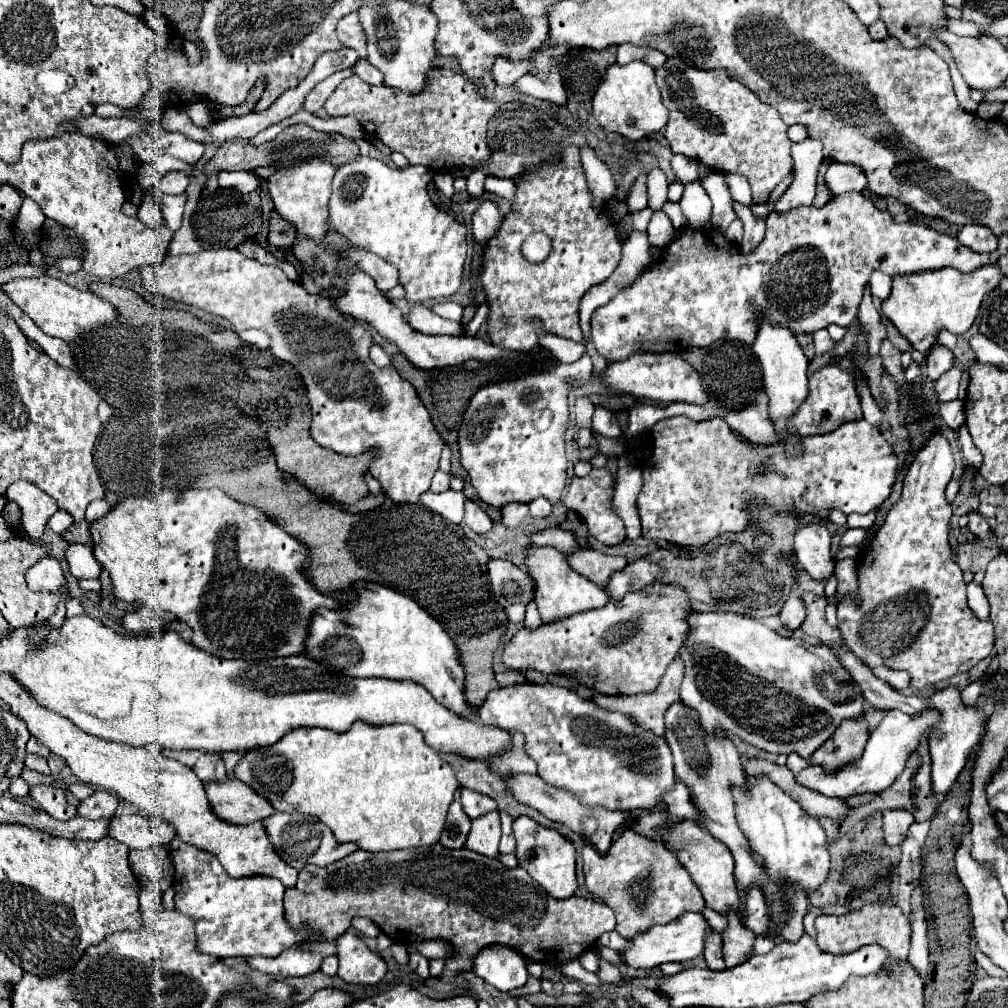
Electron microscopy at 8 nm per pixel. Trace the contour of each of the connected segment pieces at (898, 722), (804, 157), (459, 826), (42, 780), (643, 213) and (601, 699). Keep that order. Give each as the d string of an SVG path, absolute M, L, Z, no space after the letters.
M923 709L921 713L915 713L915 715L907 715L903 711L887 711L887 715L883 717L883 721L879 723L879 727L875 731L871 731L869 735L869 741L867 741L867 747L863 751L863 757L861 761L845 769L841 769L839 773L833 773L833 775L827 775L821 767L805 767L803 771L799 771L799 775L795 775L797 783L801 783L803 787L809 787L813 791L819 791L827 797L849 797L849 795L855 795L855 793L865 793L865 791L885 791L889 789L897 777L903 773L905 769L905 763L909 761L911 753L917 751L919 747L919 741L925 733L929 733L929 729L937 727L941 723L941 713L937 713L937 709Z
M805 139L805 141L793 145L791 155L795 161L795 169L793 169L795 177L793 177L791 187L781 195L775 209L767 209L765 203L751 205L751 209L757 217L765 219L769 215L769 211L785 213L795 207L811 207L813 205L817 171L825 159L823 157L823 143L819 139Z
M459 787L455 791L455 799L449 805L445 827L443 827L441 839L439 839L439 843L447 849L461 849L465 845L465 837L471 829L471 819L465 815L465 811L461 807L461 789L463 787Z
M29 767L23 769L21 777L23 777L29 785L51 785L51 783L53 783L53 777L51 777L51 775L41 775L41 773L37 773L37 771L29 769Z
M645 207L645 209L641 209L641 211L633 211L633 213L629 213L629 217L631 217L631 221L633 221L633 227L637 229L637 231L645 231L647 229L647 223L649 223L649 219L651 219L651 209L649 207Z
M677 657L671 665L669 671L665 671L661 685L655 689L651 695L593 695L593 701L597 705L603 705L613 711L623 711L625 715L631 715L639 723L643 723L647 729L663 737L665 725L663 725L663 715L669 709L671 703L679 701L679 687L683 679L683 661Z

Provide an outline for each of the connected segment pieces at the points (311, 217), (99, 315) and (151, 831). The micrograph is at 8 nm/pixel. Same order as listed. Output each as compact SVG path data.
M313 159L309 163L299 163L295 167L279 169L267 179L267 189L271 193L277 213L287 221L291 221L299 231L303 231L311 239L323 237L327 229L327 201L329 201L331 179L335 171L337 169L331 163Z
M41 275L41 277L35 277L35 279L9 281L9 283L3 285L3 291L13 299L13 303L17 307L21 307L37 323L37 327L43 333L47 333L51 337L59 337L65 343L79 341L87 333L91 333L93 329L119 319L119 311L111 303L103 301L95 293L79 291L75 287L69 287L61 279L55 279L55 277L49 277L49 275Z
M123 815L115 817L111 829L111 837L129 849L143 849L143 845L167 845L175 835L173 825L167 821L153 821L143 815Z

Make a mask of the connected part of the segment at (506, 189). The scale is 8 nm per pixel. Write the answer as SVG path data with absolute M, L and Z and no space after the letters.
M487 177L485 179L485 189L491 193L501 195L503 199L507 199L511 205L515 205L515 191L517 187L513 185L513 181L509 179L499 179L499 177Z

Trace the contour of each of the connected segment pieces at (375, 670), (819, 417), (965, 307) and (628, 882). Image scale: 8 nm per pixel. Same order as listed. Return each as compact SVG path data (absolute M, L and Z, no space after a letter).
M378 583L355 584L357 601L345 603L345 613L319 609L309 631L307 657L317 663L331 663L349 677L381 677L413 681L423 685L443 707L467 721L477 721L477 709L465 699L465 669L461 651L445 629L411 597Z
M827 365L819 369L811 379L809 379L809 401L801 405L801 413L793 417L793 429L797 429L801 435L823 435L831 433L837 427L849 423L849 421L859 421L863 419L861 405L859 405L859 395L853 385L853 377L841 371L837 365Z
M997 265L979 267L971 273L937 269L937 273L911 273L909 277L895 277L889 297L881 303L881 313L899 329L903 337L907 337L917 351L925 353L935 343L941 329L947 329L955 335L965 333L977 317L983 295L995 289L1001 279L1003 275Z
M625 829L603 855L593 845L585 845L581 857L587 891L613 909L617 917L615 931L625 939L633 939L649 927L675 921L681 913L705 907L701 891L679 863L677 853L659 839L651 841L637 831L633 833L633 829Z

